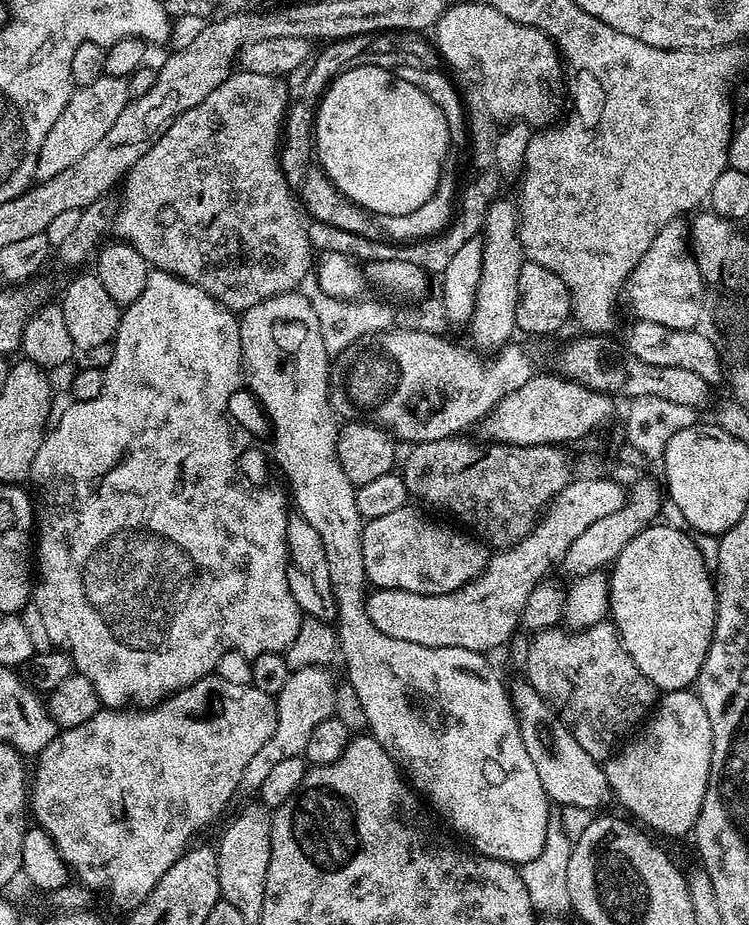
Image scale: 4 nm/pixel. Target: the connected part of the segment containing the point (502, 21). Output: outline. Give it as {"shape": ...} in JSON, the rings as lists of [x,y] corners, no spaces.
{"shape":[[[457,2],[442,14],[434,27],[434,44],[443,57],[443,63],[456,71],[455,79],[465,93],[474,95],[486,106],[486,111],[497,122],[519,122],[533,126],[548,126],[566,104],[566,68],[552,37],[537,28],[526,26],[498,14],[497,10],[479,2]]]}

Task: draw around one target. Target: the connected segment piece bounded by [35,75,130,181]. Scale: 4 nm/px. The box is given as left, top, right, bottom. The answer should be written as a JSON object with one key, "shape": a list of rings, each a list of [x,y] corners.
{"shape":[[[106,76],[98,78],[98,82],[90,82],[90,86],[76,88],[72,93],[70,102],[66,102],[66,110],[58,114],[54,126],[50,126],[50,134],[46,134],[46,140],[42,142],[40,157],[36,163],[37,181],[54,178],[62,170],[67,170],[86,150],[91,150],[101,140],[110,126],[114,126],[118,114],[128,105],[128,81],[123,76]]]}

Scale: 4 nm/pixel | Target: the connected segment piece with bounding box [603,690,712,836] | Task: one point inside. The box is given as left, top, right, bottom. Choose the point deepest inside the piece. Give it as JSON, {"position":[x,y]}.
{"position":[666,792]}

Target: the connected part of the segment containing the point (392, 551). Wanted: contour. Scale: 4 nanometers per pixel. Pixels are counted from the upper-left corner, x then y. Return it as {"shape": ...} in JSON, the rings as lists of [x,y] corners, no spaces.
{"shape":[[[412,506],[367,521],[362,534],[362,558],[369,585],[373,589],[397,588],[427,596],[450,594],[466,586],[483,572],[490,556],[471,535],[460,532],[427,520]]]}

